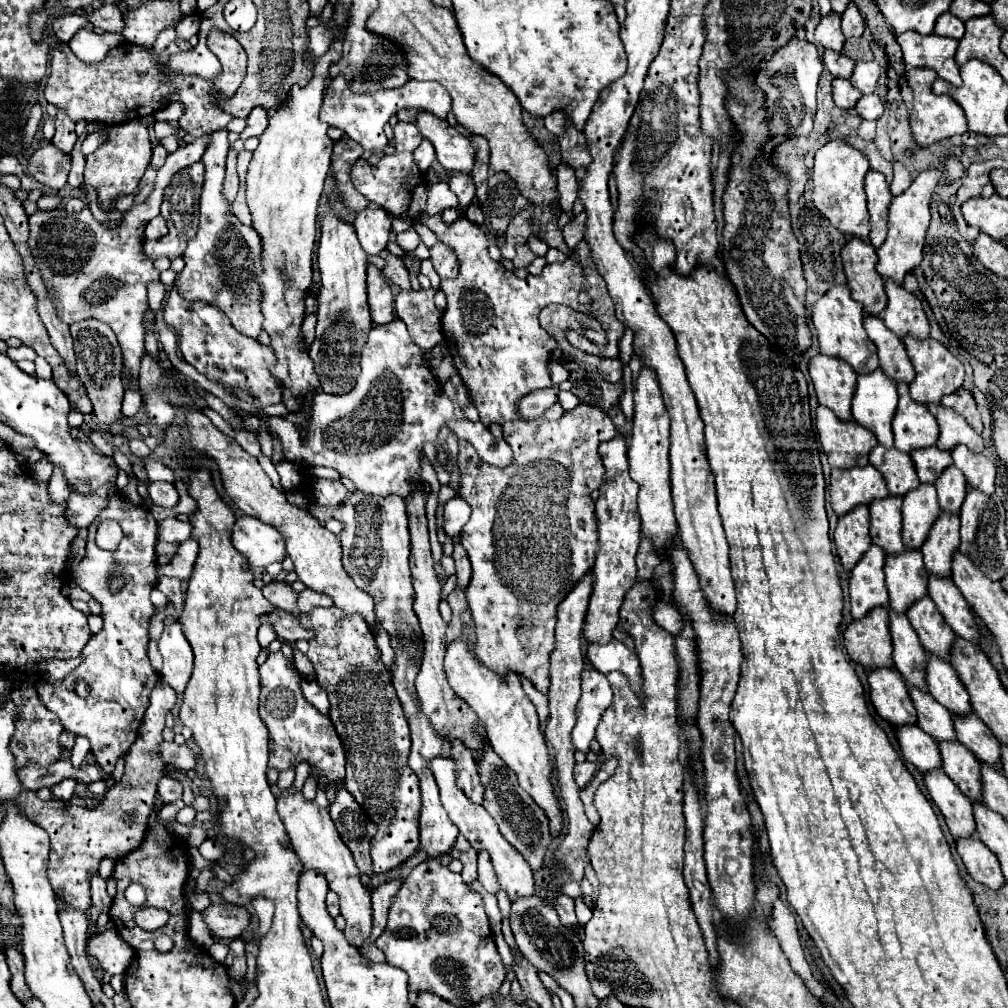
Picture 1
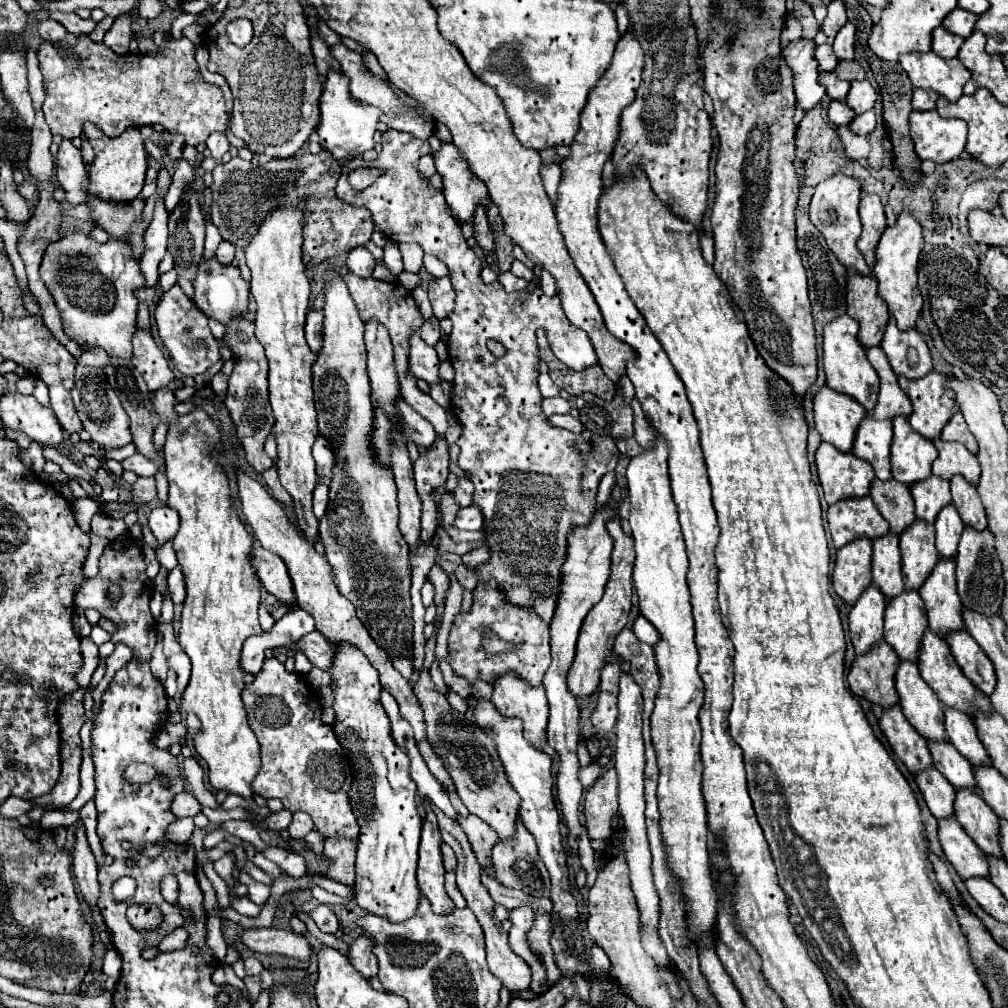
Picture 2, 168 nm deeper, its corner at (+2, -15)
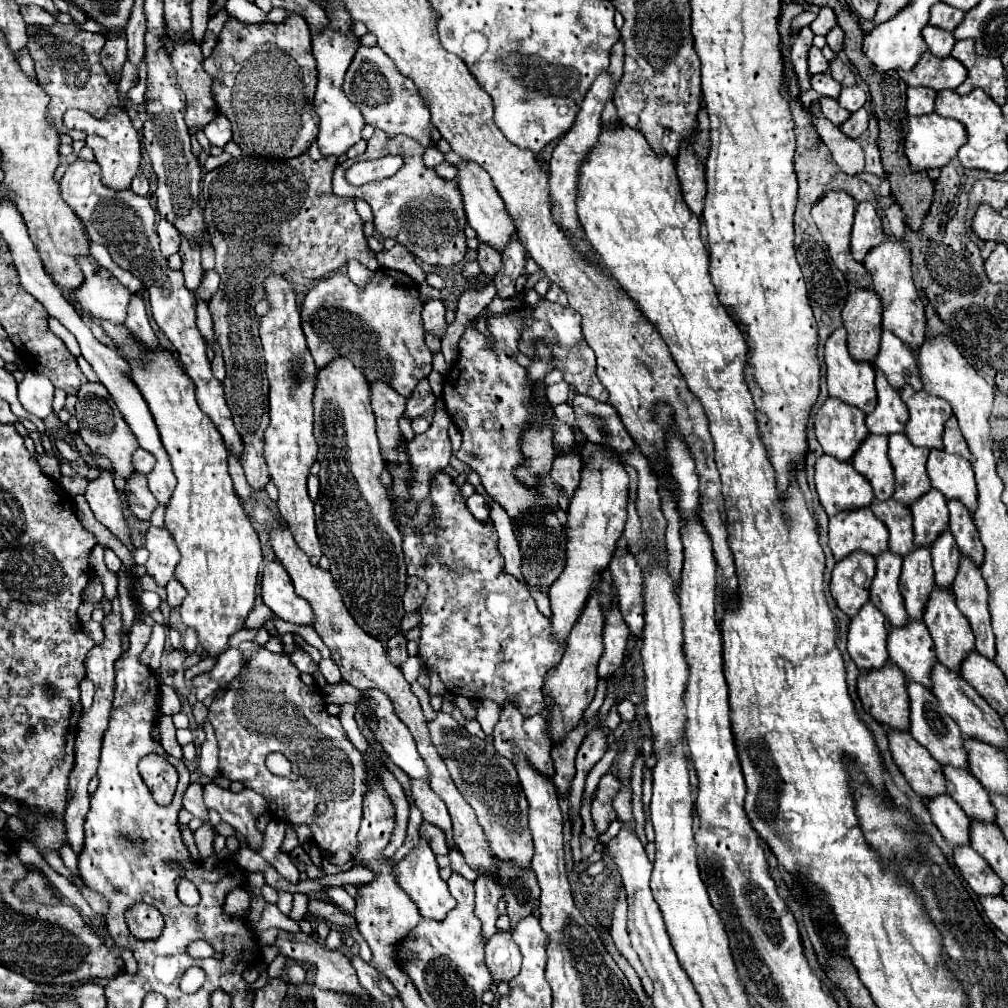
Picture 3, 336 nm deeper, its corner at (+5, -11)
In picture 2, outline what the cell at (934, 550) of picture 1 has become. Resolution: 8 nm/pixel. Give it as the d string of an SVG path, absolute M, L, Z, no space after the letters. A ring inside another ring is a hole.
M938 559L934 571L920 587L920 597L926 603L930 629L938 631L942 639L948 633L964 629L962 623L962 603L954 583L954 561Z

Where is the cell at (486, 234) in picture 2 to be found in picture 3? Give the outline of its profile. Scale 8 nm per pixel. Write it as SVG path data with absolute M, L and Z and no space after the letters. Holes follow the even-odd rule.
M479 241L479 249L477 249L477 253L479 253L479 257L477 257L477 261L479 261L479 265L481 265L481 271L485 273L485 275L495 275L495 271L499 271L499 267L501 267L501 253L499 251L495 251L489 243L485 243L485 241Z

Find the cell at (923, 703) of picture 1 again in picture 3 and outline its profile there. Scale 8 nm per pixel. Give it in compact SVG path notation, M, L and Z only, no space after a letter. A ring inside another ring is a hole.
M943 765L943 775L947 783L947 793L959 803L967 817L983 821L995 819L995 809L989 801L989 791L983 789L979 779L975 779L971 771L953 765Z

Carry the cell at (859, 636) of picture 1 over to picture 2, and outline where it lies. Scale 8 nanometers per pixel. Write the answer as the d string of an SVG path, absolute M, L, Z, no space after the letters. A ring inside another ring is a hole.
M880 641L872 651L854 659L848 673L848 683L854 695L864 697L882 709L898 705L898 691L894 687L894 671L898 669L896 651Z

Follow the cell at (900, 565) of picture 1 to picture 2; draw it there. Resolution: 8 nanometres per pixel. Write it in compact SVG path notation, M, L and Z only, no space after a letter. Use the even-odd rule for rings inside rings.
M904 591L886 605L884 641L900 659L918 663L918 639L922 639L922 631L926 631L926 627L926 607L918 591Z

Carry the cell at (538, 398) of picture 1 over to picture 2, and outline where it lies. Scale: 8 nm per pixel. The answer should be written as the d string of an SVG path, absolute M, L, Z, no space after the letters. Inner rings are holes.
M552 397L552 399L542 401L542 409L544 409L546 417L552 417L554 413L568 413L570 403L566 399L562 399L562 397Z

